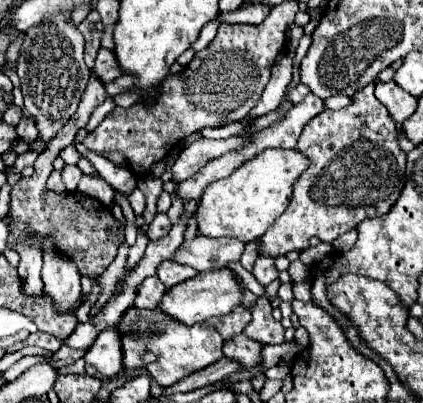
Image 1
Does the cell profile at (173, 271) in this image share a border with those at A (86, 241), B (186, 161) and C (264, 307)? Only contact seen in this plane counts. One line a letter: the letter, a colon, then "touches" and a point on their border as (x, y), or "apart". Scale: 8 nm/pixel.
A: apart
B: apart
C: apart

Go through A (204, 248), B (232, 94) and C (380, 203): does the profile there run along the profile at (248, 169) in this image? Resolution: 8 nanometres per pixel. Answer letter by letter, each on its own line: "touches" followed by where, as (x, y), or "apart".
A: touches (222, 237)
B: apart
C: touches (292, 188)

